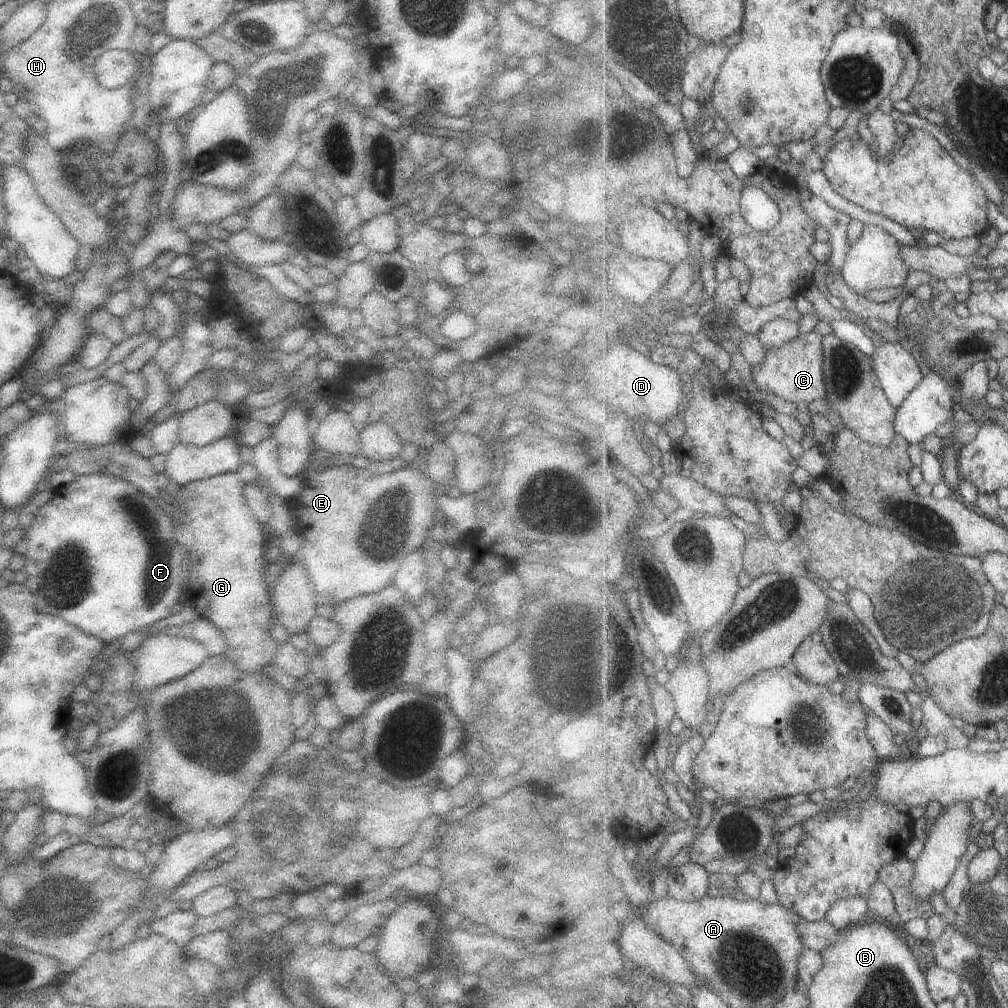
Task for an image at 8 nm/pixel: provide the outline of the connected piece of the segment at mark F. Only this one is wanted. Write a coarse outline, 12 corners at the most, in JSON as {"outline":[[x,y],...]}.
{"outline":[[105,474],[25,530],[36,610],[111,649],[177,609],[171,520]]}

